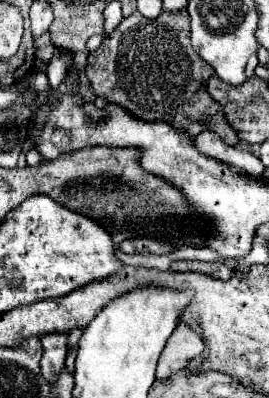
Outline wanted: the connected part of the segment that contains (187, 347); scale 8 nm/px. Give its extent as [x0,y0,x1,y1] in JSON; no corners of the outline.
[156,324,204,380]

